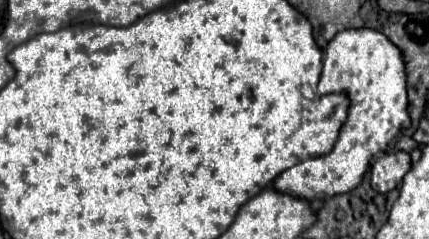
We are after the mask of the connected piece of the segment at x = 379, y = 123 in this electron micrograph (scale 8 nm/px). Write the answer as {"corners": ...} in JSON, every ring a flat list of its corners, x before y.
{"corners":[[344,29,336,33,334,39,328,43,318,93,324,95,336,91,348,93,350,111,346,123,340,129,340,137,334,149,326,155,310,157,286,169,274,181,274,187,278,191,308,201,320,201,324,197,352,191,362,181,362,175,370,167,372,157,382,153,388,147,388,143,412,123,408,115,404,55,384,33,376,29]]}

